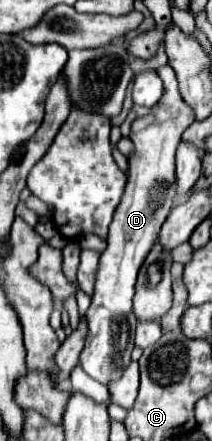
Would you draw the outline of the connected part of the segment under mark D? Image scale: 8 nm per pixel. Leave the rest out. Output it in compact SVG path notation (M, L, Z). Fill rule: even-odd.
M172 66L158 68L158 76L164 82L164 96L152 108L152 114L138 118L132 124L130 140L134 142L134 156L130 158L128 184L122 196L120 206L116 208L114 220L108 232L108 248L102 252L100 268L96 276L96 288L92 296L92 304L88 310L88 336L86 346L80 354L80 364L88 376L108 384L118 380L122 370L130 362L130 354L134 348L134 330L138 318L132 314L132 294L136 284L136 274L156 244L158 232L176 202L176 178L174 178L174 154L180 144L182 132L194 122L194 112L184 104L178 94L178 82ZM114 336L128 336L126 348L120 350ZM116 356L122 362L116 362Z

